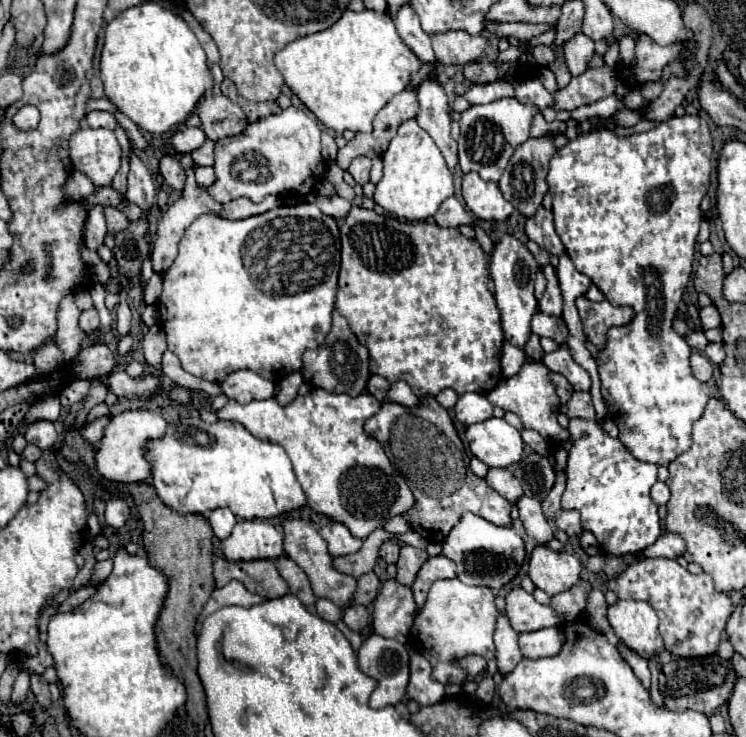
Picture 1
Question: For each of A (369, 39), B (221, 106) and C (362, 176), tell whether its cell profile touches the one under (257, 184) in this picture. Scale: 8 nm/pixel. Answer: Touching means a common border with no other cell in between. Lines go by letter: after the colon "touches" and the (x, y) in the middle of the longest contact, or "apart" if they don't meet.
A: touches (316, 119)
B: touches (232, 135)
C: apart

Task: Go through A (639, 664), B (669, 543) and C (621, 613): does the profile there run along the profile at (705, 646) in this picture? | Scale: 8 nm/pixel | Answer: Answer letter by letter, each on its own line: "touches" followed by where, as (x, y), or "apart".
A: apart
B: touches (658, 557)
C: touches (655, 613)

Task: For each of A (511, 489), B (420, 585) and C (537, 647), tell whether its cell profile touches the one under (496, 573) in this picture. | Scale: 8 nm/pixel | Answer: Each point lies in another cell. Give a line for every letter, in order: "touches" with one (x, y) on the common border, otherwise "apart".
A: apart
B: touches (451, 561)
C: apart

